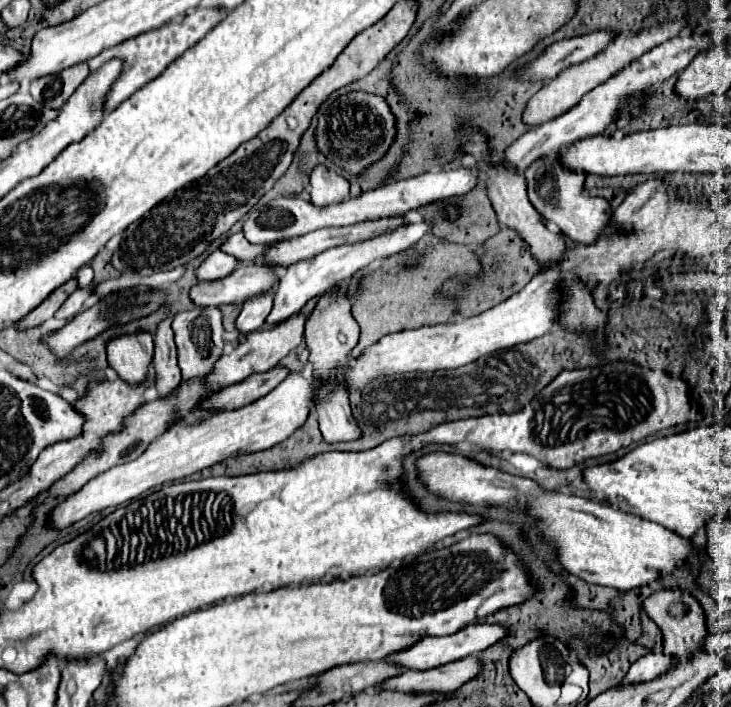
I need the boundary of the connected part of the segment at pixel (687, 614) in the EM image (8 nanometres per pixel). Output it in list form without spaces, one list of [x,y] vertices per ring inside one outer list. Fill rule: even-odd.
[[[673,589],[663,591],[663,593],[653,593],[649,599],[645,599],[643,609],[663,631],[663,639],[665,639],[663,653],[673,657],[673,663],[675,661],[687,661],[697,651],[703,649],[703,641],[705,641],[705,635],[707,635],[705,615],[703,615],[701,605],[689,593],[673,591]]]

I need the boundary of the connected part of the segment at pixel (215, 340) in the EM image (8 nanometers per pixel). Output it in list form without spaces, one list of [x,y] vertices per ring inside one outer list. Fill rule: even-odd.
[[[195,307],[191,311],[181,311],[173,319],[175,343],[179,349],[179,369],[183,379],[205,375],[213,369],[213,363],[223,355],[223,313],[219,307]]]

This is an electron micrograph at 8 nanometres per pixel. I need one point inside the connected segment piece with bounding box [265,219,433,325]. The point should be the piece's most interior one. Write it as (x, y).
(307, 279)

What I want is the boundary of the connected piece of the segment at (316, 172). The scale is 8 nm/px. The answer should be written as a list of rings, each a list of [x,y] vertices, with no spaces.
[[[315,165],[311,171],[311,203],[313,205],[329,205],[339,203],[341,199],[349,197],[349,181],[329,171],[325,165]]]

